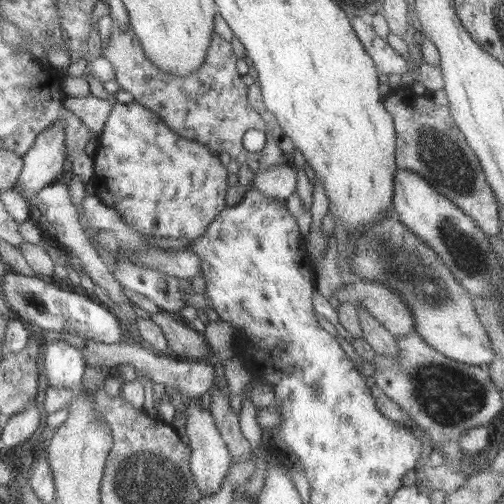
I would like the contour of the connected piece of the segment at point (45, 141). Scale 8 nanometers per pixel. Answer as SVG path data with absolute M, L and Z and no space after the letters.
M54 123L36 137L32 148L23 154L19 185L27 195L56 182L67 158L65 126Z

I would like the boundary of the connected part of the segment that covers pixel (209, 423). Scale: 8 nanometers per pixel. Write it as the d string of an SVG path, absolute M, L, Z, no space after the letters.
M194 398L187 401L185 416L186 433L189 438L188 447L192 450L192 454L190 454L192 482L201 490L200 494L204 498L204 496L214 496L216 491L221 489L222 482L226 482L228 470L234 462L225 441L222 439L218 428L216 428L213 414L200 407L199 399Z

